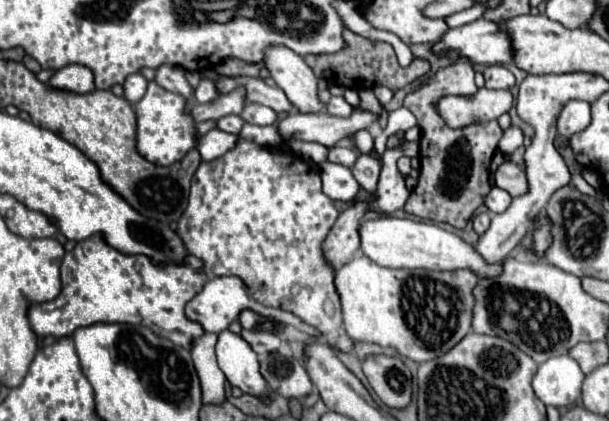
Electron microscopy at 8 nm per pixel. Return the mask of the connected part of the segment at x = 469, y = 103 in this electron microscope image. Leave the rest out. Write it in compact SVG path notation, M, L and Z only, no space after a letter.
M479 88L475 96L447 96L441 100L437 110L451 128L463 128L473 122L497 120L501 114L509 112L513 96L509 90L489 90Z

